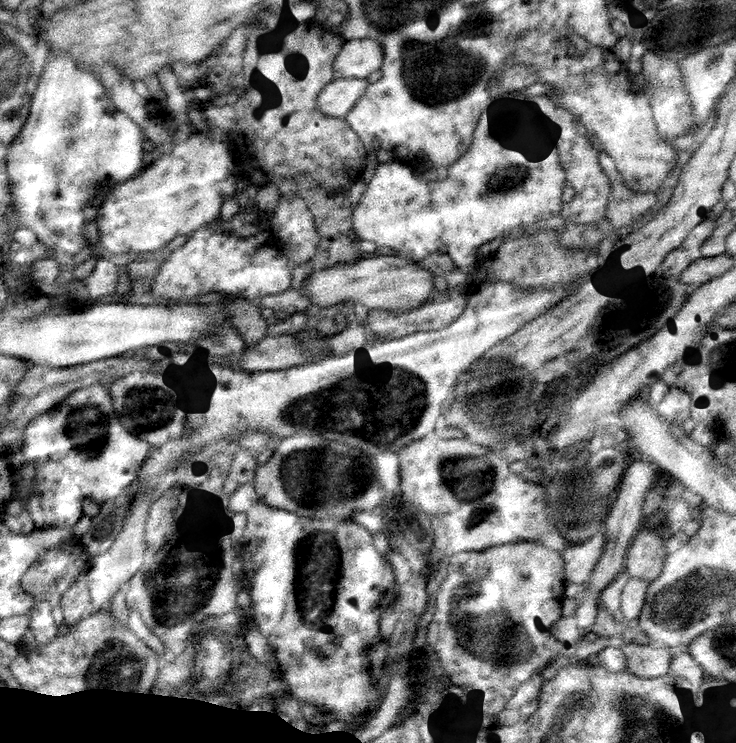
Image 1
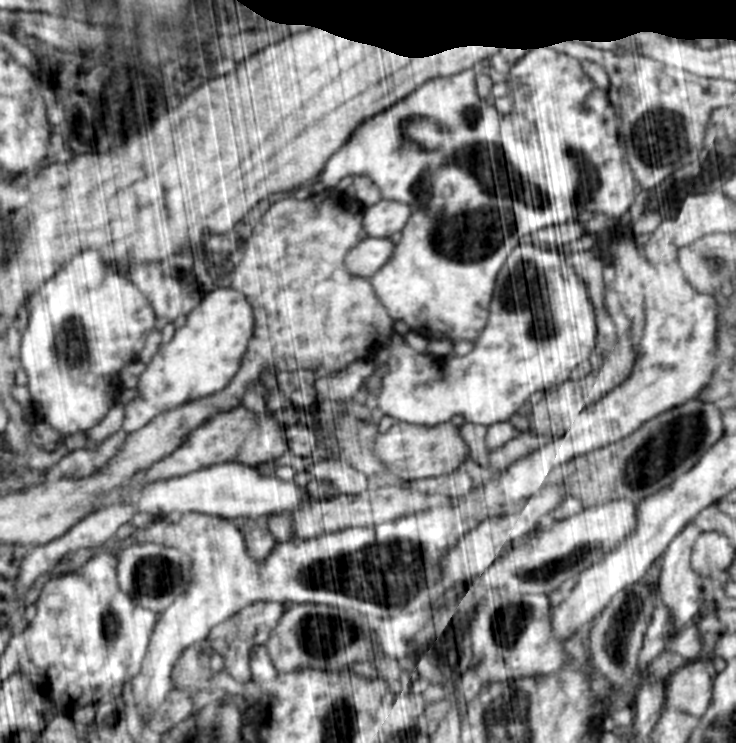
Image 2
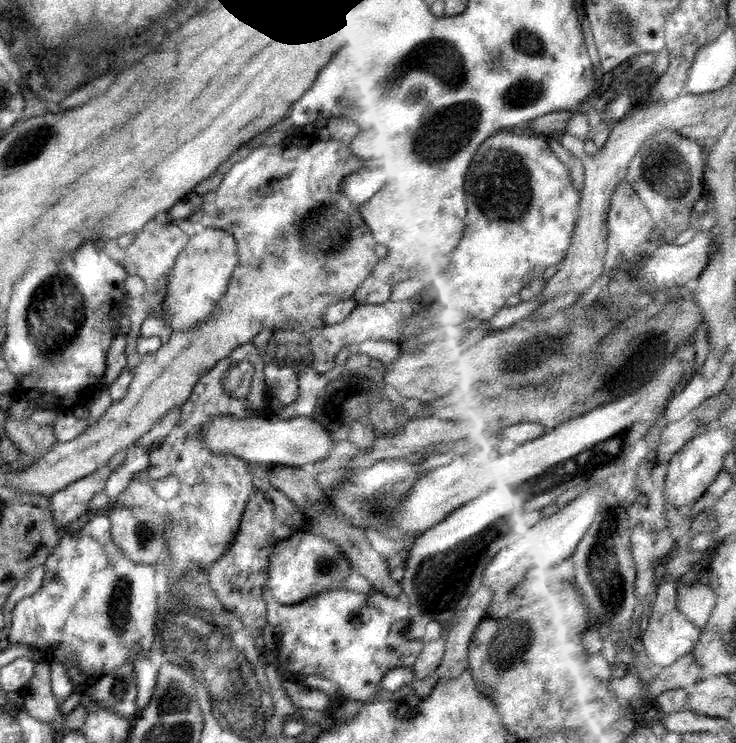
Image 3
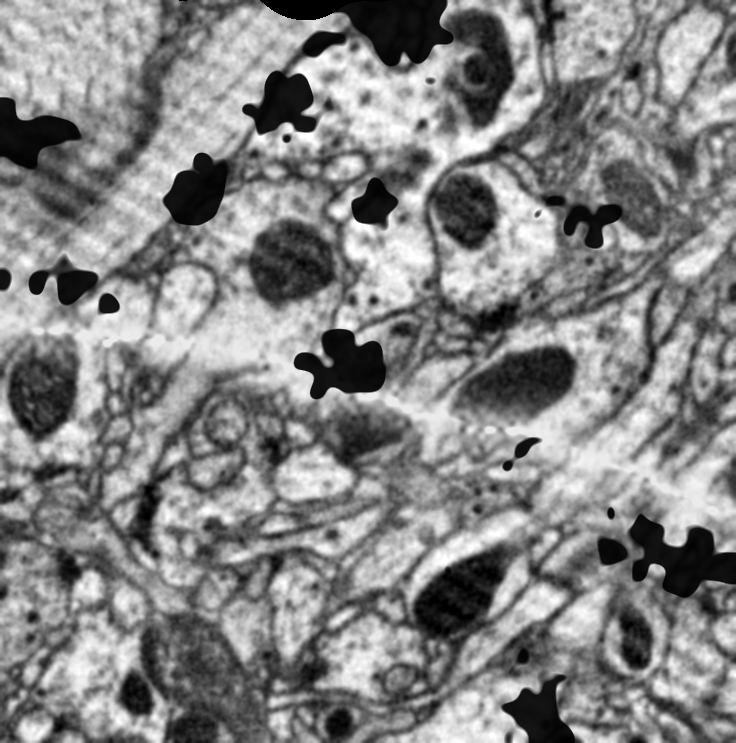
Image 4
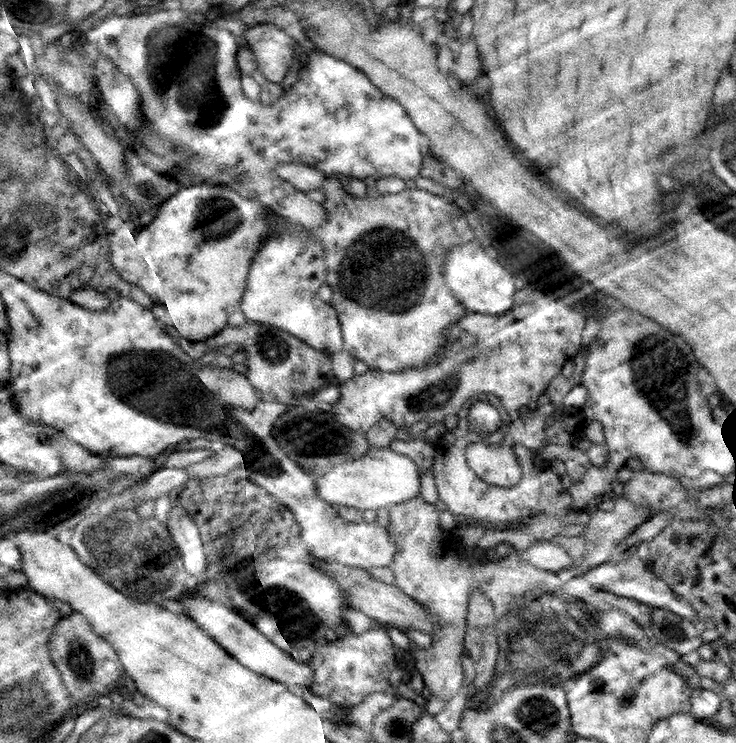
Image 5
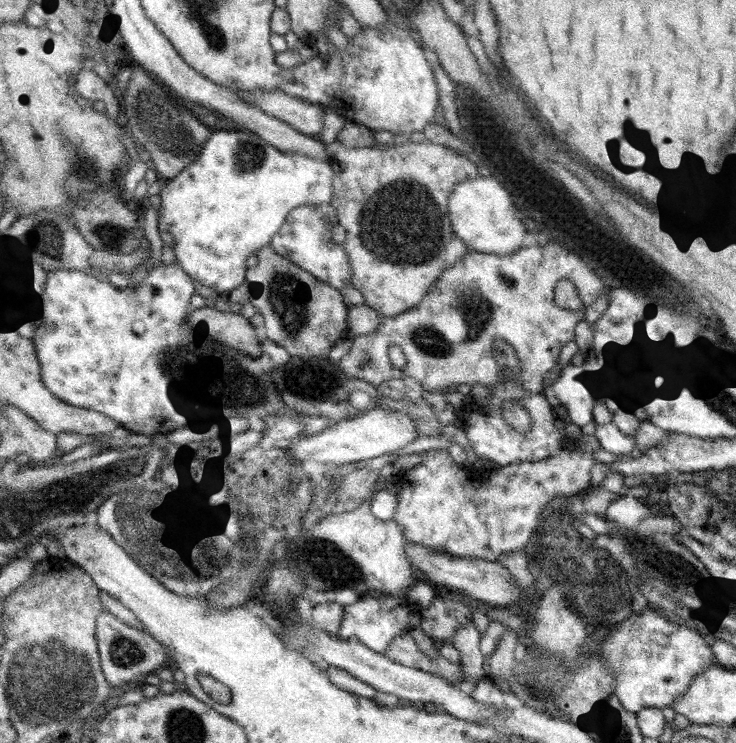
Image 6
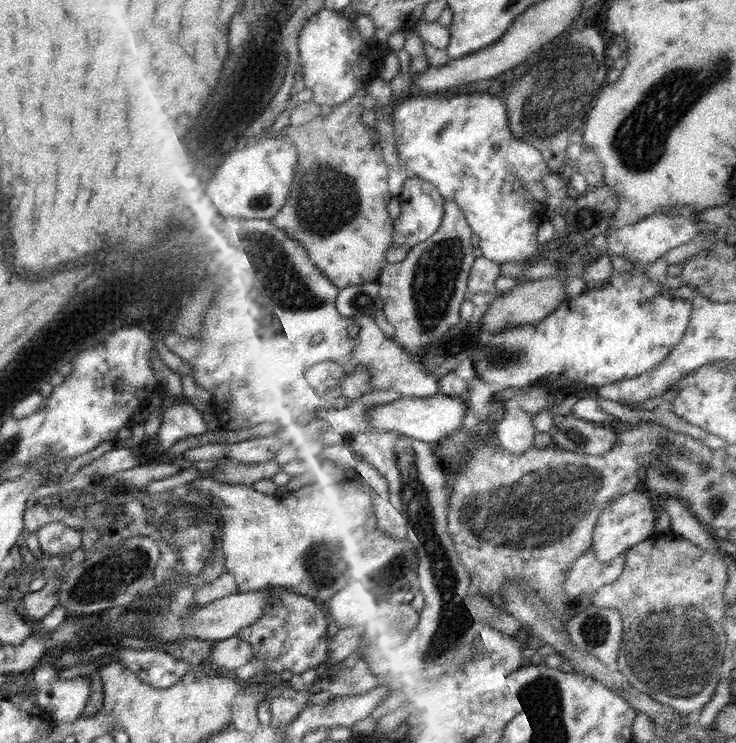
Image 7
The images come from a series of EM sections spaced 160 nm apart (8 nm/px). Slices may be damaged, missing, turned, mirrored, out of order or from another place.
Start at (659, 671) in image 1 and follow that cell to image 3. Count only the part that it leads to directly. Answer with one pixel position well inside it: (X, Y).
(715, 697)

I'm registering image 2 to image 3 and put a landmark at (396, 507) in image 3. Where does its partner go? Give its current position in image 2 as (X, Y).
(394, 578)

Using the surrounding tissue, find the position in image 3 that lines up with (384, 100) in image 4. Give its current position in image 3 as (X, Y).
(426, 57)

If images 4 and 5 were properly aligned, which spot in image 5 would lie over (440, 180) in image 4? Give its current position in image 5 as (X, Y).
(231, 204)

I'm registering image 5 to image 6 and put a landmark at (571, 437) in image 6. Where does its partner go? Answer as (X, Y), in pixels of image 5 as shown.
(548, 486)

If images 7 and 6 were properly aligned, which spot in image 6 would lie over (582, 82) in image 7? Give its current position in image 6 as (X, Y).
(139, 109)

